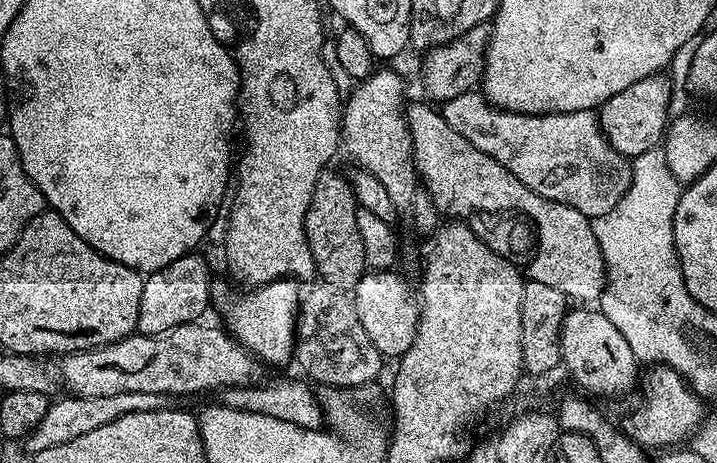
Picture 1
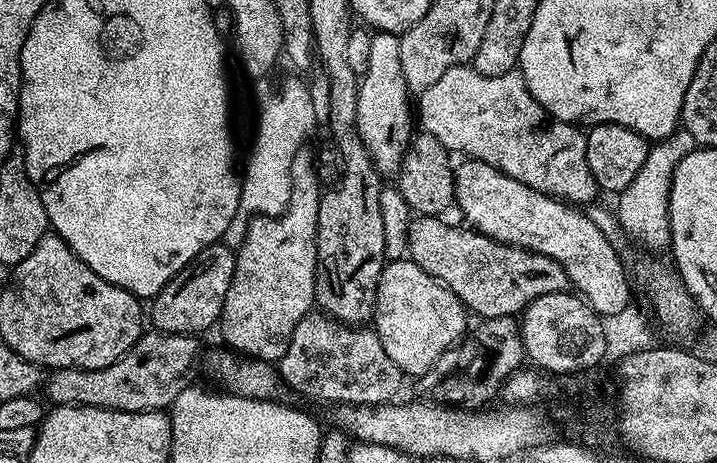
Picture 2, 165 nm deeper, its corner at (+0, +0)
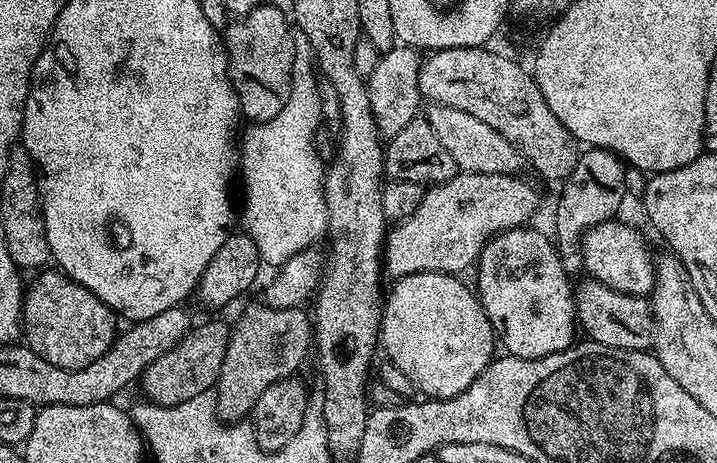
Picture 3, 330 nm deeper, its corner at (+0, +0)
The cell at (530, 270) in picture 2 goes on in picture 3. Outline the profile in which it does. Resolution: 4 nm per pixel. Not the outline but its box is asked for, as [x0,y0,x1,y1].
[574,278,656,351]

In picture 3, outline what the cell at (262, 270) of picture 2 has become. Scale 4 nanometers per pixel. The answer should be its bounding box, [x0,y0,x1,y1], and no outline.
[214,307,314,422]

